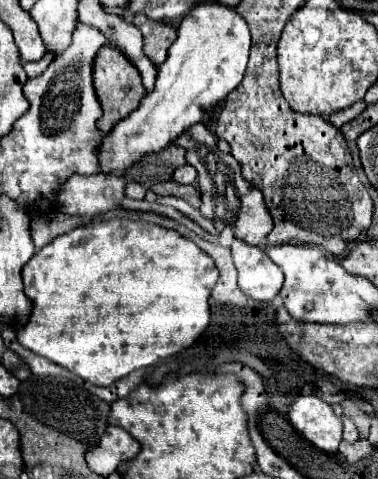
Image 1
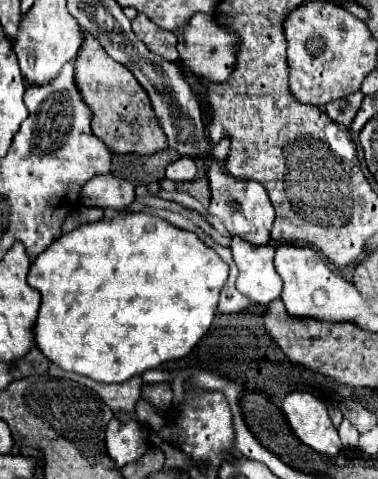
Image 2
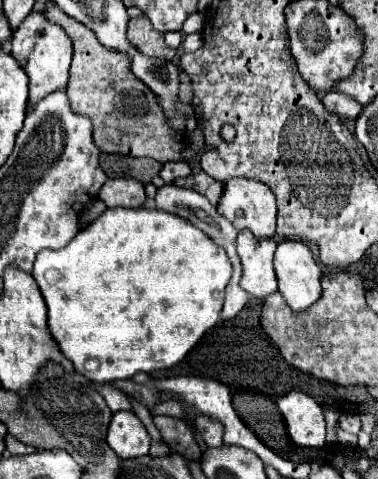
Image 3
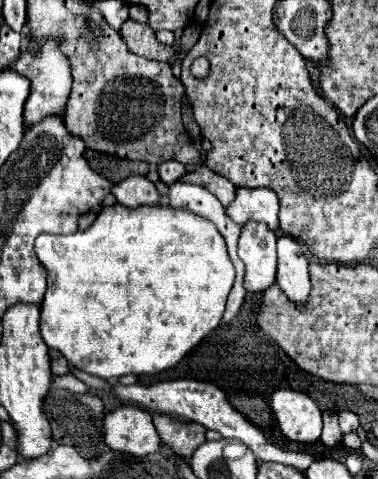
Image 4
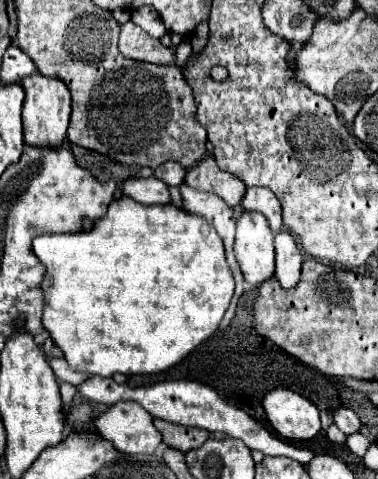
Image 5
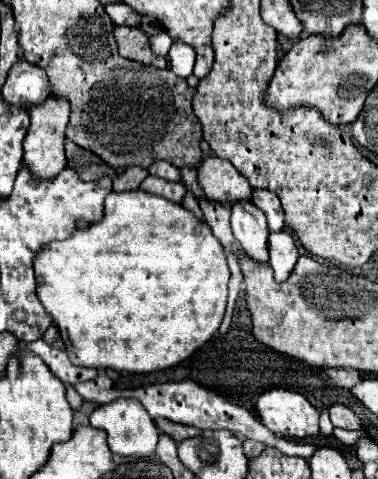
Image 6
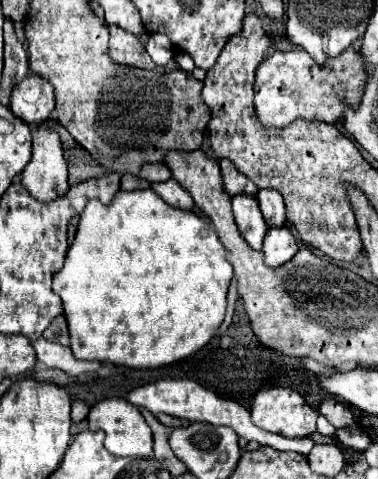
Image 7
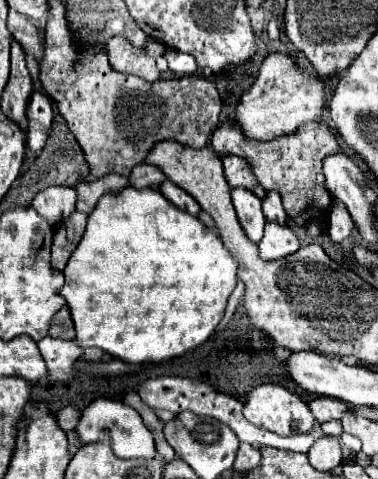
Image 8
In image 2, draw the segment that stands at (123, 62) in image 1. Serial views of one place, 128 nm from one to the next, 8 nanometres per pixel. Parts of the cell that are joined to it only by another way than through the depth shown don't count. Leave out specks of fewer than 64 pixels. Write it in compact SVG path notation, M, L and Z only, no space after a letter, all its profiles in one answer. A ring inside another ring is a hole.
M86 32L82 34L84 42L74 64L74 80L84 104L88 104L88 108L92 110L92 132L110 148L110 152L116 154L152 154L166 150L168 138L154 118L154 110L146 90L138 84L128 68L120 66L106 54L98 40L92 40L92 36L88 36Z

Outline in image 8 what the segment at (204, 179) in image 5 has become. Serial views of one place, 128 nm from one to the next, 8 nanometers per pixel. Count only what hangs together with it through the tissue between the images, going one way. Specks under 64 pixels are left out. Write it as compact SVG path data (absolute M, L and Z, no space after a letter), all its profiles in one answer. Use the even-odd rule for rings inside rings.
M224 156L222 158L224 162L224 176L226 176L226 182L234 188L234 186L242 186L242 188L248 188L250 192L254 192L258 198L264 198L266 196L266 190L260 186L260 182L256 180L254 172L252 172L252 166L240 158L240 156Z

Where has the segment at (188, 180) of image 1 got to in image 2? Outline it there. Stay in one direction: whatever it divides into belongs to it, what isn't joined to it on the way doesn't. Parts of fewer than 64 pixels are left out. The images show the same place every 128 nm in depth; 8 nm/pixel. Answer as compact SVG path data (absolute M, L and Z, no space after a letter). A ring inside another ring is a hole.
M180 158L166 168L166 178L176 182L186 182L196 178L196 164L192 158Z

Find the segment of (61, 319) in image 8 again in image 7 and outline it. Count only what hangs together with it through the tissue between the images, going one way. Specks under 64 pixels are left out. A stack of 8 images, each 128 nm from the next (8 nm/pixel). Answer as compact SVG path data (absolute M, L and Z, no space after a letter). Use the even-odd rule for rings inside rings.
M62 314L44 330L44 338L68 346L68 326L66 326L66 320Z

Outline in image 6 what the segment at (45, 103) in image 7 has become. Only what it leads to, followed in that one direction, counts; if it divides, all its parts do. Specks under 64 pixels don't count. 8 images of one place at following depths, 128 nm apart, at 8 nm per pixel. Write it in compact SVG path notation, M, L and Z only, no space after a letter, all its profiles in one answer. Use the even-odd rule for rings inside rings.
M20 60L10 72L2 88L2 96L10 106L30 110L50 96L48 76L42 68Z

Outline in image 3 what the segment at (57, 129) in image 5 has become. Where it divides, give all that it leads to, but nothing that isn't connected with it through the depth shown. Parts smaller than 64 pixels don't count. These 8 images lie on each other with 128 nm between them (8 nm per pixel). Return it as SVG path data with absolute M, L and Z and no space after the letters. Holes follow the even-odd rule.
M42 10L32 12L16 30L12 36L12 56L18 60L20 68L28 74L30 78L30 102L28 104L38 104L44 96L64 90L68 84L68 70L70 70L70 58L72 58L72 42L66 36L66 32L50 24Z

